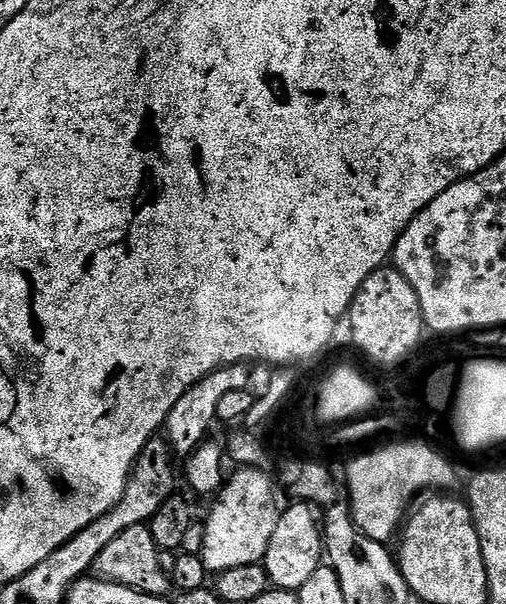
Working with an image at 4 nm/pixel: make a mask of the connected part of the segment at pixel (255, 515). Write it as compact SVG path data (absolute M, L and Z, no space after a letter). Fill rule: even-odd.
M229 481L213 502L213 510L205 521L205 534L201 537L201 549L199 548L201 561L210 574L216 575L231 571L231 567L247 567L264 562L267 543L271 543L271 535L275 532L279 516L272 483Z

